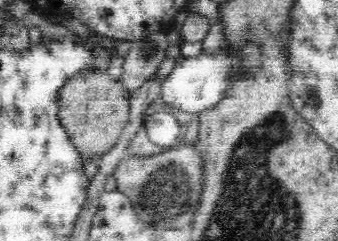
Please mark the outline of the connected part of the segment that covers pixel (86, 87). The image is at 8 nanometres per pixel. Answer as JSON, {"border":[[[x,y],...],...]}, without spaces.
{"border":[[[81,68],[67,77],[57,95],[59,119],[84,157],[107,153],[118,142],[132,111],[130,91],[121,79],[113,79],[107,70]]]}

